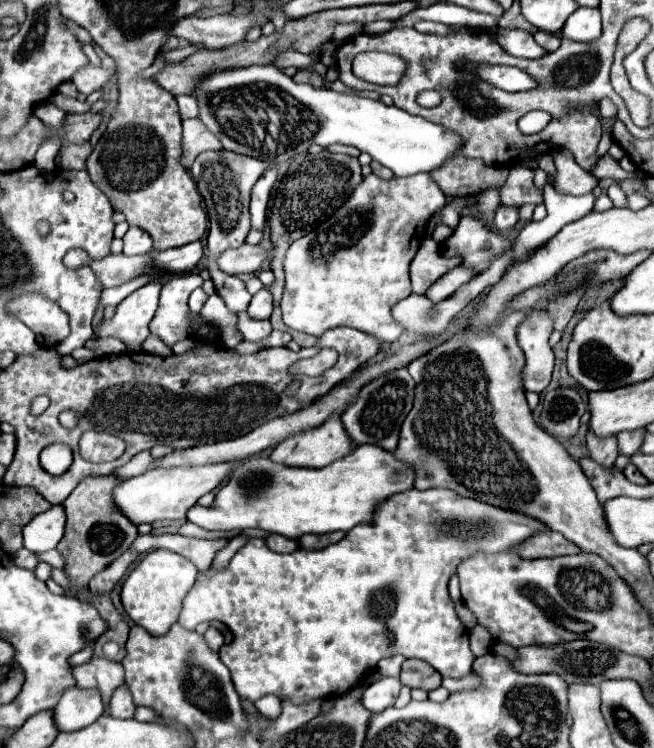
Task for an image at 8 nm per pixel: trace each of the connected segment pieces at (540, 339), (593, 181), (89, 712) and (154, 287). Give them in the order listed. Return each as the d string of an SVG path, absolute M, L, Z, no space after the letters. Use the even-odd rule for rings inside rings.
M547 310L541 312L531 312L519 326L517 326L517 342L521 350L525 352L525 368L523 368L523 388L527 392L541 392L547 388L551 382L551 372L553 372L553 350L549 346L549 336L553 332L553 318L549 316Z
M567 148L555 150L553 152L553 162L555 162L555 176L553 176L553 188L559 194L573 194L573 196L583 196L589 194L597 188L599 180L591 174L579 168L575 162L573 154Z
M71 688L61 696L53 712L55 712L57 728L61 732L71 732L93 724L99 716L107 712L107 708L97 688L87 688L87 690Z
M147 284L129 294L119 306L113 318L101 320L97 328L99 338L117 338L121 340L129 352L137 352L147 338L147 326L155 316L157 300L159 300L161 284Z

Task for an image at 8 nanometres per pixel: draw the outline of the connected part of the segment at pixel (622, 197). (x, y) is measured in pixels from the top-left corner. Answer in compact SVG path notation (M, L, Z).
M614 182L607 190L609 198L611 198L614 207L624 208L627 207L627 197L626 194L620 188L617 182Z

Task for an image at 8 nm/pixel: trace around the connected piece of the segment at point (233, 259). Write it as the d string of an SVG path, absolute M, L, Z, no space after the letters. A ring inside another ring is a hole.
M243 244L239 248L229 248L217 258L217 266L227 274L243 274L243 272L257 272L265 260L265 254L259 246Z

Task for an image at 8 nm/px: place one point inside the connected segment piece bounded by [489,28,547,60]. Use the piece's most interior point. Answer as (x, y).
(519, 43)

